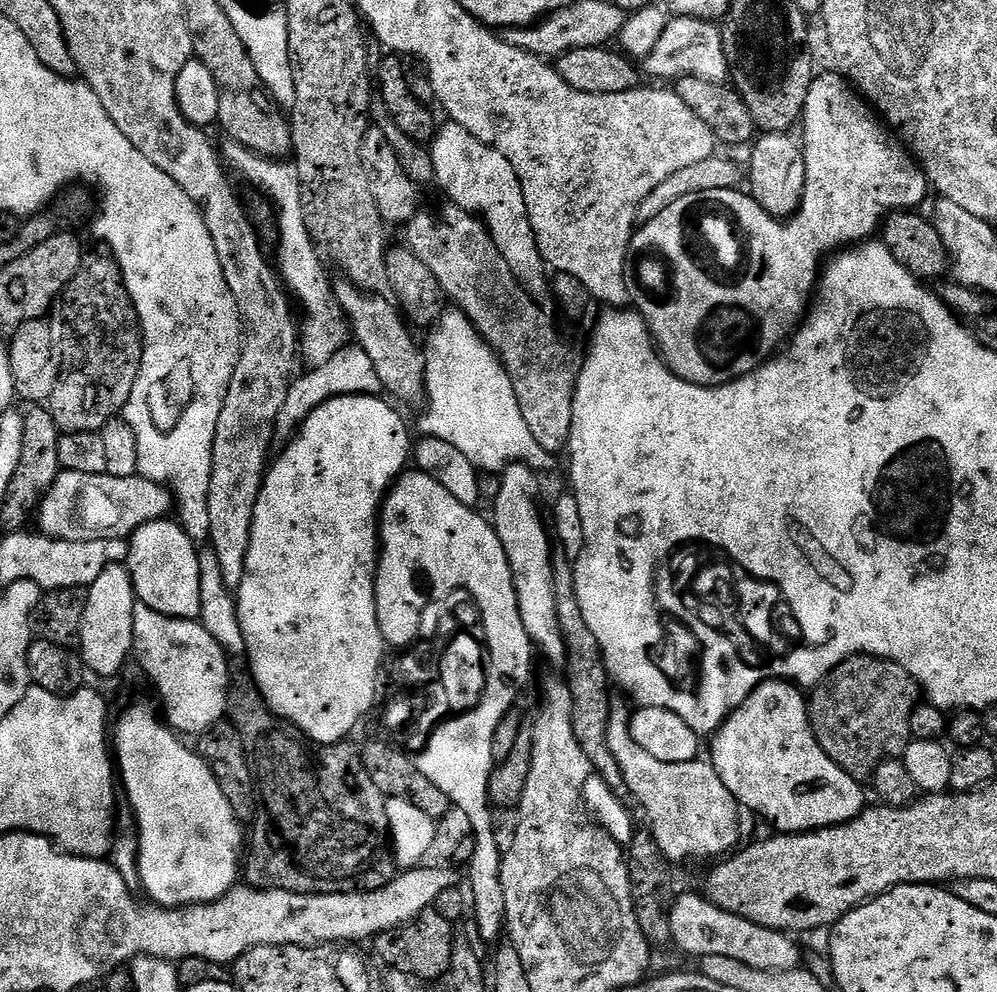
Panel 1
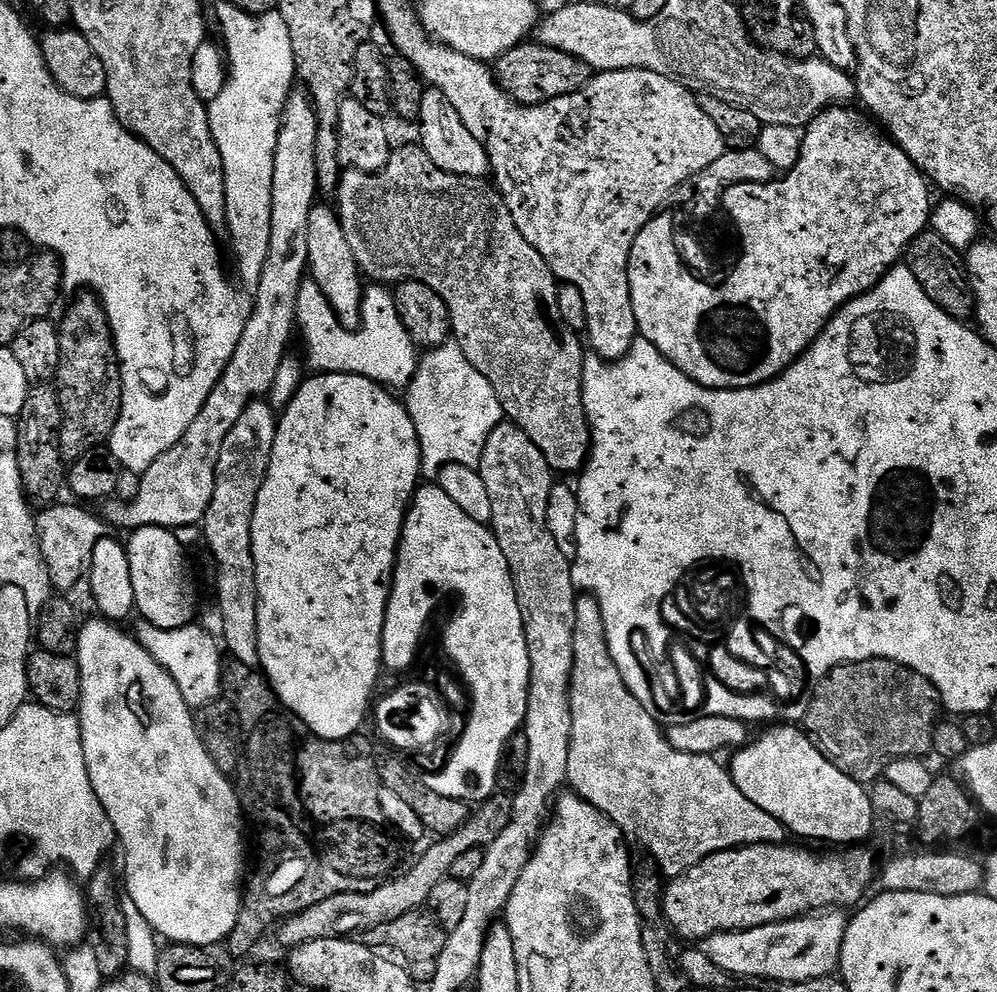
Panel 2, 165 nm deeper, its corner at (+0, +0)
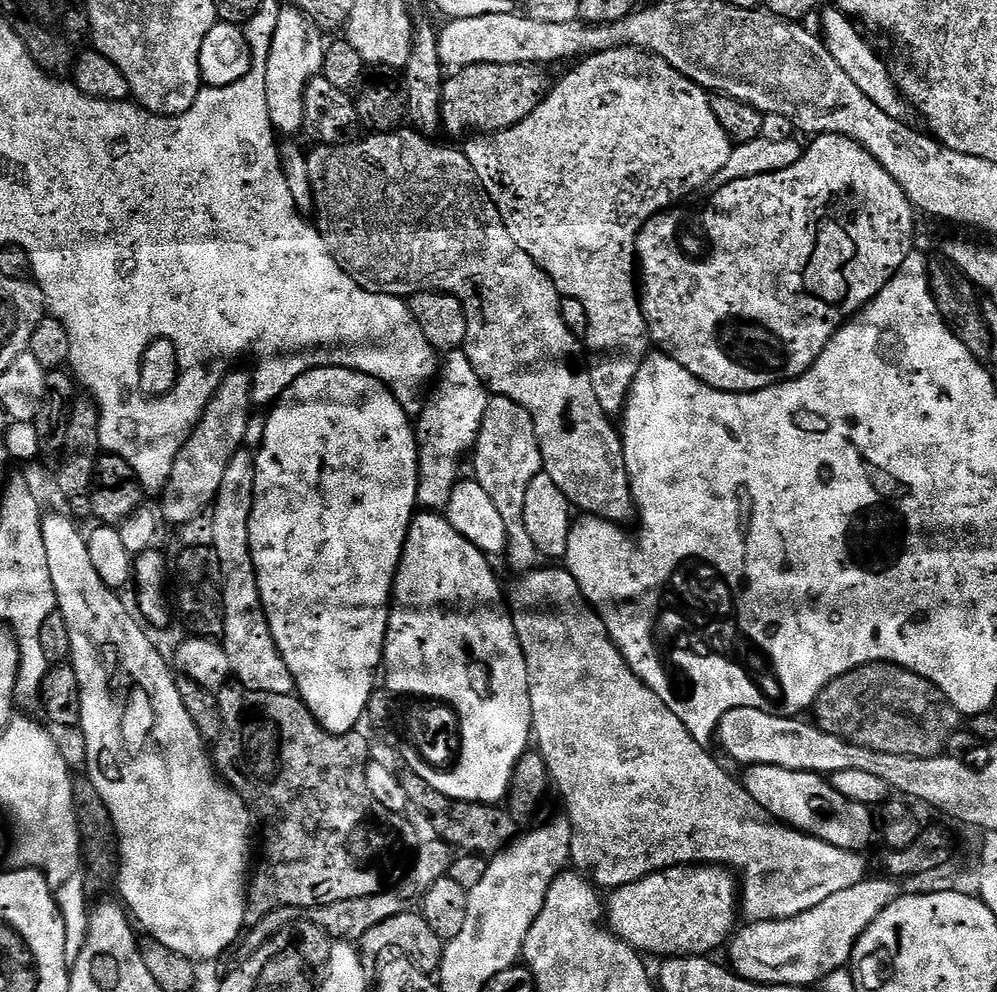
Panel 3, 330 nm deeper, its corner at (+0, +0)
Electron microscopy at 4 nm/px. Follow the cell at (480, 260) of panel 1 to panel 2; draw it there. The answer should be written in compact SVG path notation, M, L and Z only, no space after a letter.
M413 146L413 148L397 147L381 172L370 174L355 170L345 171L341 175L339 186L336 187L334 199L336 199L334 209L337 216L340 217L342 230L345 231L346 239L350 242L351 253L354 254L354 260L361 273L368 280L370 278L372 282L380 286L399 286L408 280L417 280L430 286L430 290L437 292L442 298L442 302L446 302L448 307L448 313L452 319L452 336L455 342L460 344L462 353L465 354L470 365L474 366L474 369L478 370L479 374L482 374L493 386L505 417L511 423L518 425L526 434L526 438L530 438L530 442L534 442L534 446L538 446L538 450L542 450L542 458L546 458L553 473L579 473L587 464L588 454L592 451L592 429L588 426L588 415L584 409L584 395L582 394L582 370L584 369L586 348L578 333L570 330L570 326L566 326L566 322L562 322L562 314L558 314L556 275L550 270L546 258L542 258L542 254L538 254L538 250L534 250L534 246L530 246L530 242L526 242L526 238L522 238L522 230L518 230L518 226L514 226L514 218L495 187L487 179L479 180L469 176L450 174L446 170L434 166L434 162L430 162L430 158L419 146Z

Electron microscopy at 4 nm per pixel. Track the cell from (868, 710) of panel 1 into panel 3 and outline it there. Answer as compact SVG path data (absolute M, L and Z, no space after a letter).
M864 664L861 668L847 672L845 676L840 676L835 684L829 684L824 689L823 695L814 705L814 711L816 711L815 723L826 734L834 734L838 738L842 738L854 746L862 746L866 750L878 750L882 754L894 754L895 756L905 756L906 758L934 758L935 756L945 755L946 749L952 743L952 737L962 728L962 724L960 724L962 713L948 701L946 694L942 694L942 690L938 690L938 686L934 686L934 682L930 682L926 678L922 678L897 664Z

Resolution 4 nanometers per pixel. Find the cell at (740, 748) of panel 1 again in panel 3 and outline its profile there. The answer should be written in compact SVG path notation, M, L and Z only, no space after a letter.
M761 764L751 765L745 772L748 772L742 776L745 790L773 820L783 821L790 828L851 852L863 853L868 850L864 848L870 847L872 835L877 835L878 824L873 809L867 804L850 802L850 798L840 794L819 772L786 770L782 766Z

